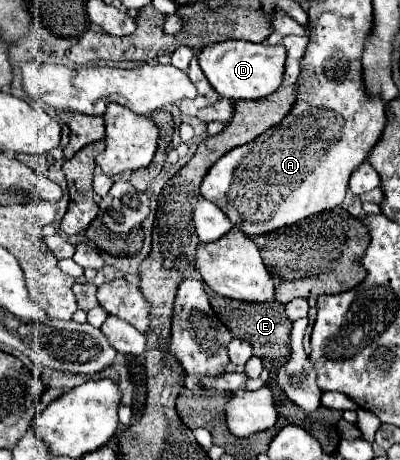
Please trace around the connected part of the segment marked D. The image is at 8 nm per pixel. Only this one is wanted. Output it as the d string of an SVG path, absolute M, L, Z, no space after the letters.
M222 41L206 45L198 53L198 63L210 85L228 99L262 99L282 85L286 49L282 45L264 45L250 41Z

